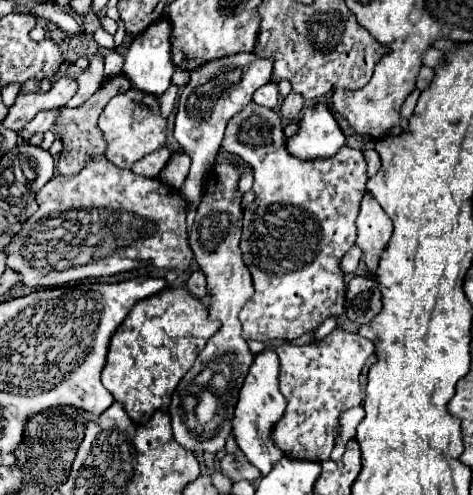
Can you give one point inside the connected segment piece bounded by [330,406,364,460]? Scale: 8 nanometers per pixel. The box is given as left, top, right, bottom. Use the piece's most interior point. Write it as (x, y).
(351, 419)

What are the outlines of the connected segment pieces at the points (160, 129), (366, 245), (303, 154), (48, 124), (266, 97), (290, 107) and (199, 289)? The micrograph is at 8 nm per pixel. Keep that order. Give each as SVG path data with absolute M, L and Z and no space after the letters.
M128 90L124 94L114 96L100 114L98 126L108 142L106 158L120 168L132 168L132 164L146 154L166 146L166 120L160 116L158 98L138 90Z
M370 194L362 198L360 216L356 220L358 224L356 244L364 252L364 264L368 270L374 270L378 266L378 258L392 236L392 222L388 220L386 212L382 212L380 204L372 200L374 198Z
M318 102L304 110L300 120L300 130L294 138L288 140L290 154L294 152L300 160L314 160L314 158L330 158L342 146L346 138L328 110L326 104Z
M44 110L44 112L38 112L38 116L36 116L32 122L28 122L24 130L18 130L20 140L22 140L22 142L28 142L34 134L38 134L38 132L44 134L44 132L48 132L48 130L54 126L54 122L56 122L58 112L60 112L60 110Z
M270 82L262 88L258 88L254 92L254 102L260 104L260 106L266 106L266 108L276 108L276 104L278 104L278 86L276 86L276 82Z
M290 92L290 96L286 96L284 104L282 104L282 116L288 118L288 120L298 120L300 118L300 110L302 110L302 96Z
M192 272L186 286L188 286L188 290L190 290L194 296L198 296L198 298L208 298L208 296L210 296L210 294L208 294L208 286L206 286L206 278L204 278L202 272Z

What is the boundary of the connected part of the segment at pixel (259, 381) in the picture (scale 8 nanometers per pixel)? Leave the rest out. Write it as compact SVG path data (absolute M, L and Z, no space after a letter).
M264 350L254 358L254 364L248 370L232 418L232 434L236 438L238 448L244 452L248 462L262 472L262 476L266 476L272 466L284 456L284 452L274 444L270 434L272 426L282 418L284 408L286 400L278 390L278 354L274 350Z

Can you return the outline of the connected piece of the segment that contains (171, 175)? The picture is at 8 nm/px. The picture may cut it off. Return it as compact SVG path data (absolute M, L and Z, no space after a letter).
M174 152L164 170L160 172L160 180L178 190L188 176L188 168L190 168L190 158L182 152Z

